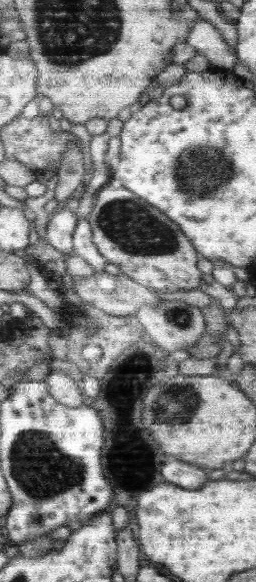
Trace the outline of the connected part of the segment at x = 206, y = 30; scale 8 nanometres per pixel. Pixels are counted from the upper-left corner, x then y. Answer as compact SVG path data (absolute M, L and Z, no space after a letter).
M200 16L190 29L186 42L199 55L206 57L213 67L231 70L238 62L236 48L227 44L219 30Z

